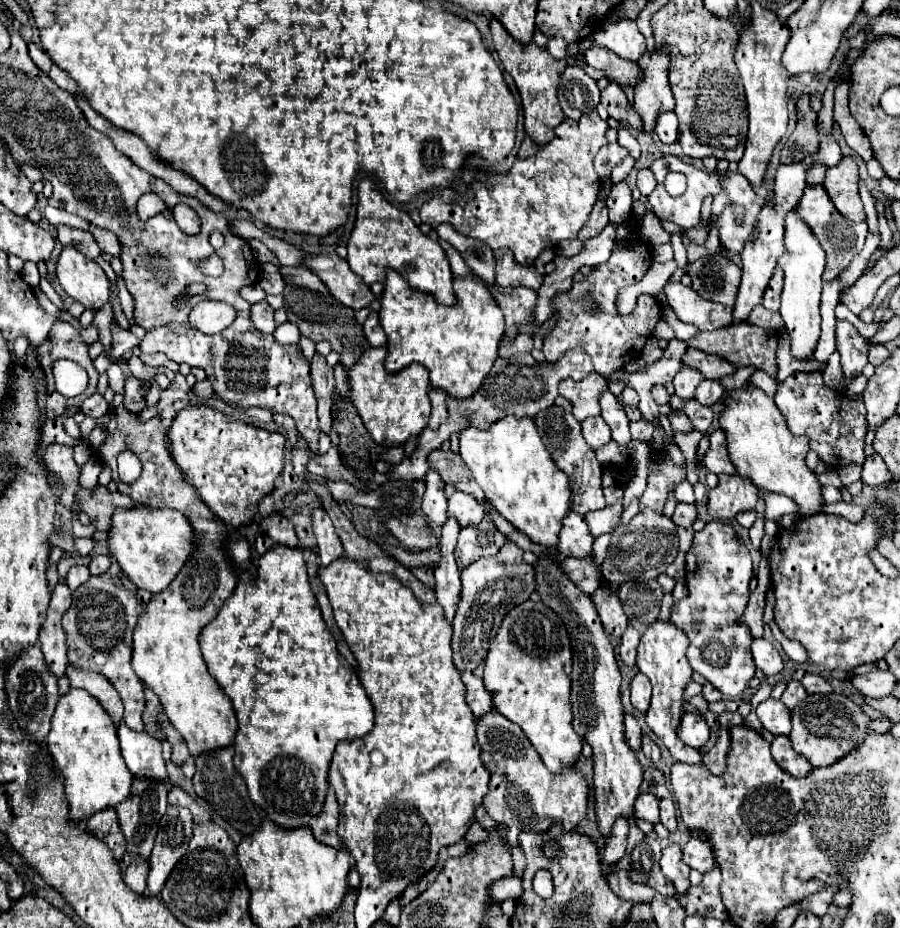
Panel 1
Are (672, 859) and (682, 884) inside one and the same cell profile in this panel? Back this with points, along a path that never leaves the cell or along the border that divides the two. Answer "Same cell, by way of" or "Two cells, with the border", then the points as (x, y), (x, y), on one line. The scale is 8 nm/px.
Same cell, by way of (675, 872)

